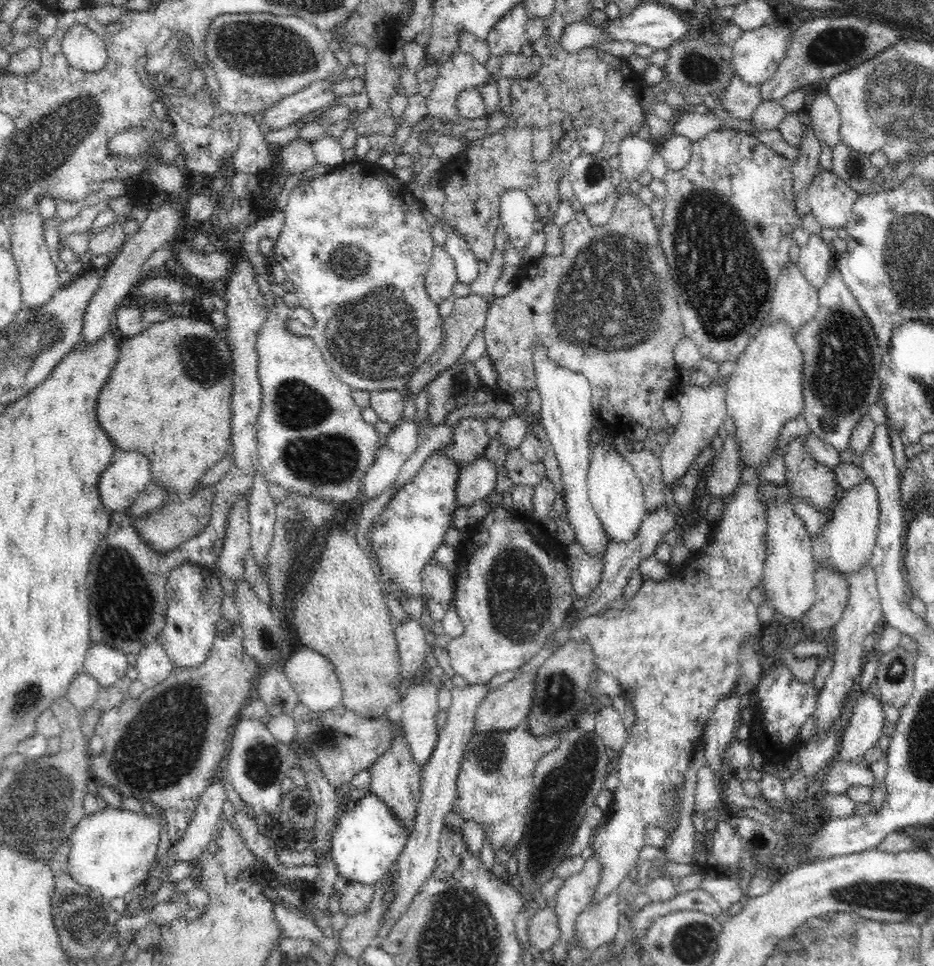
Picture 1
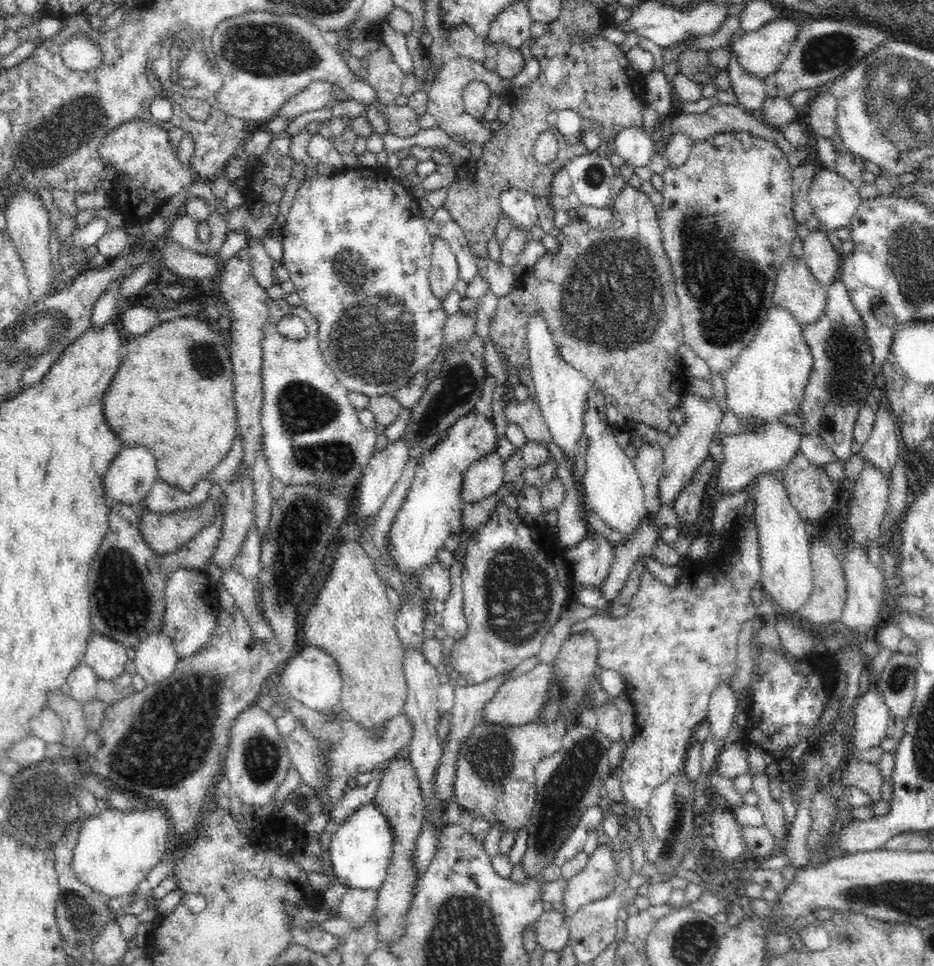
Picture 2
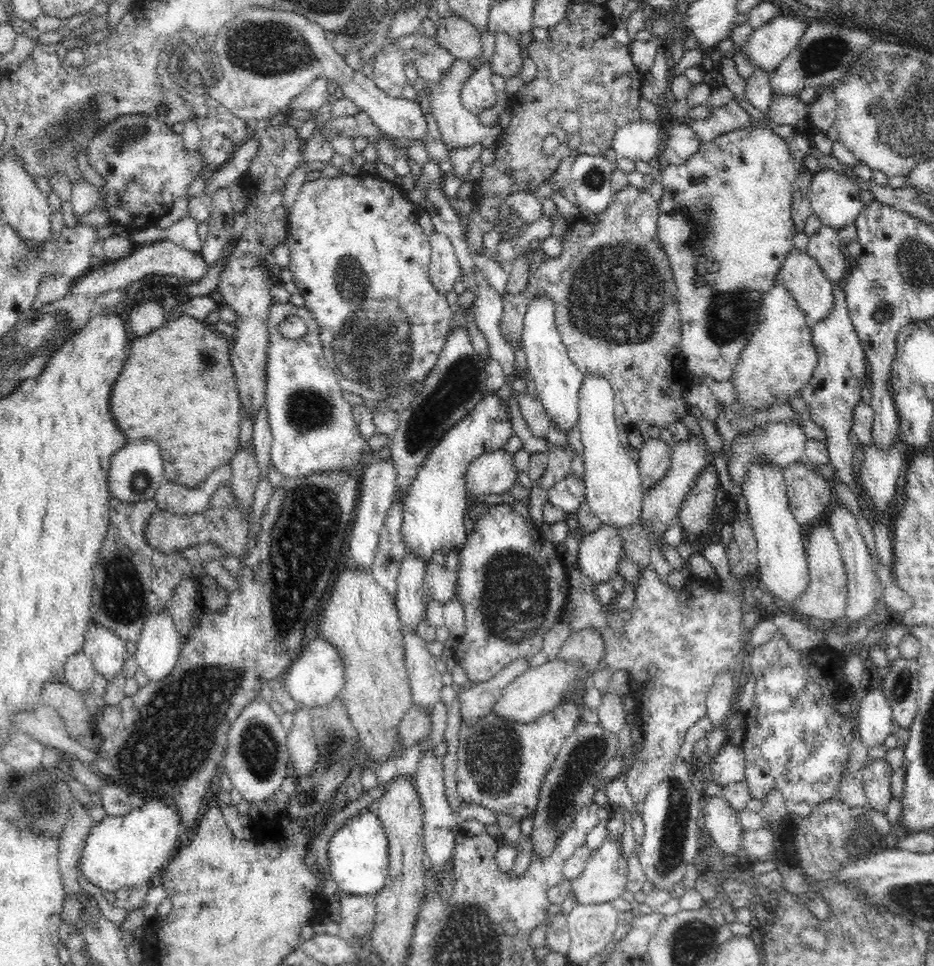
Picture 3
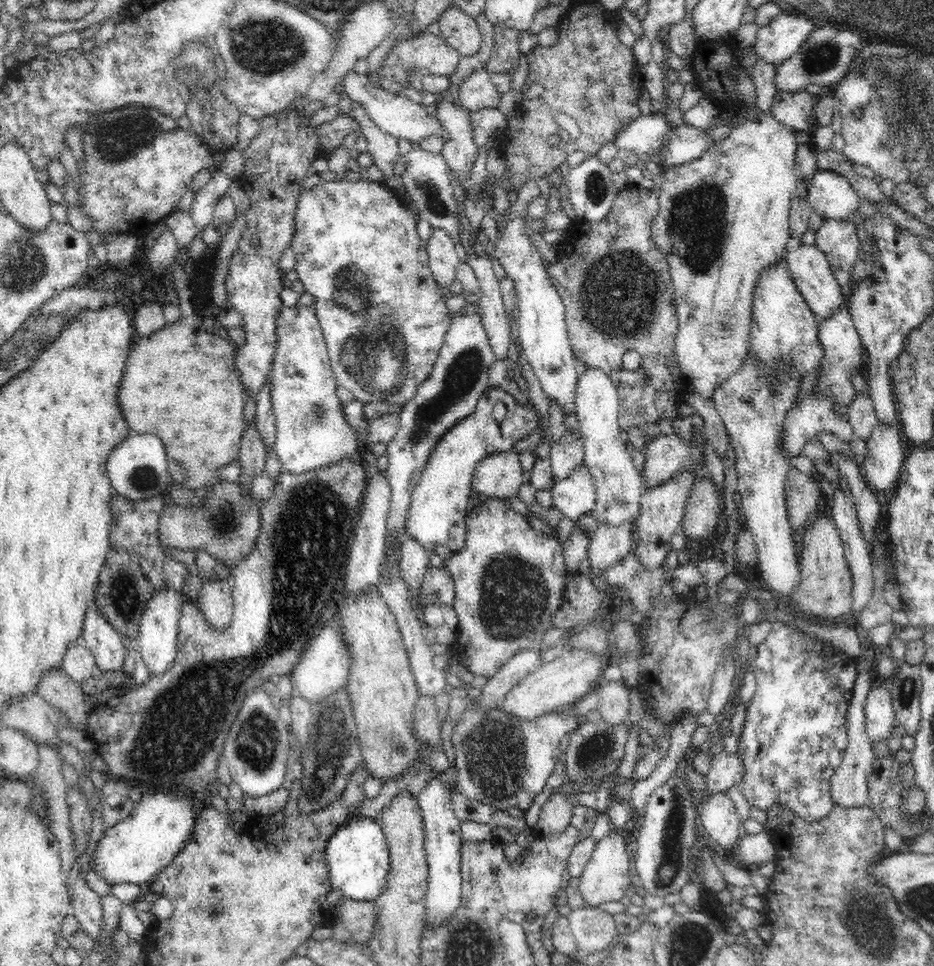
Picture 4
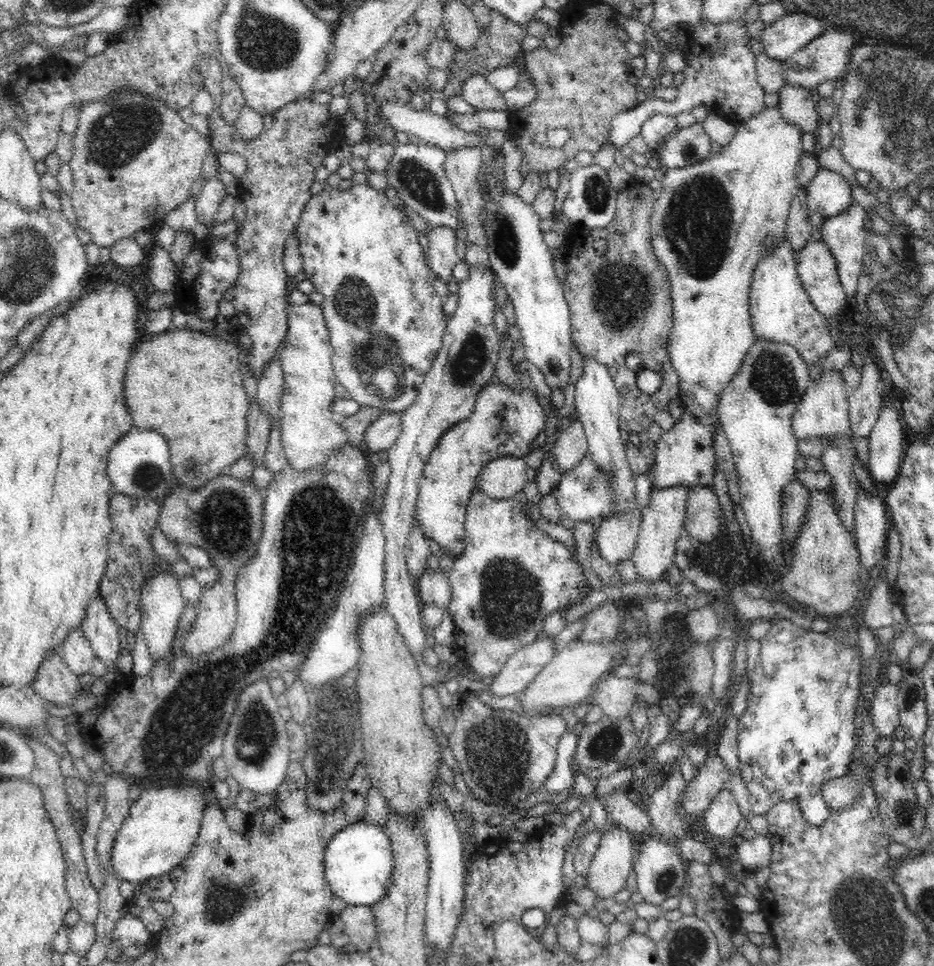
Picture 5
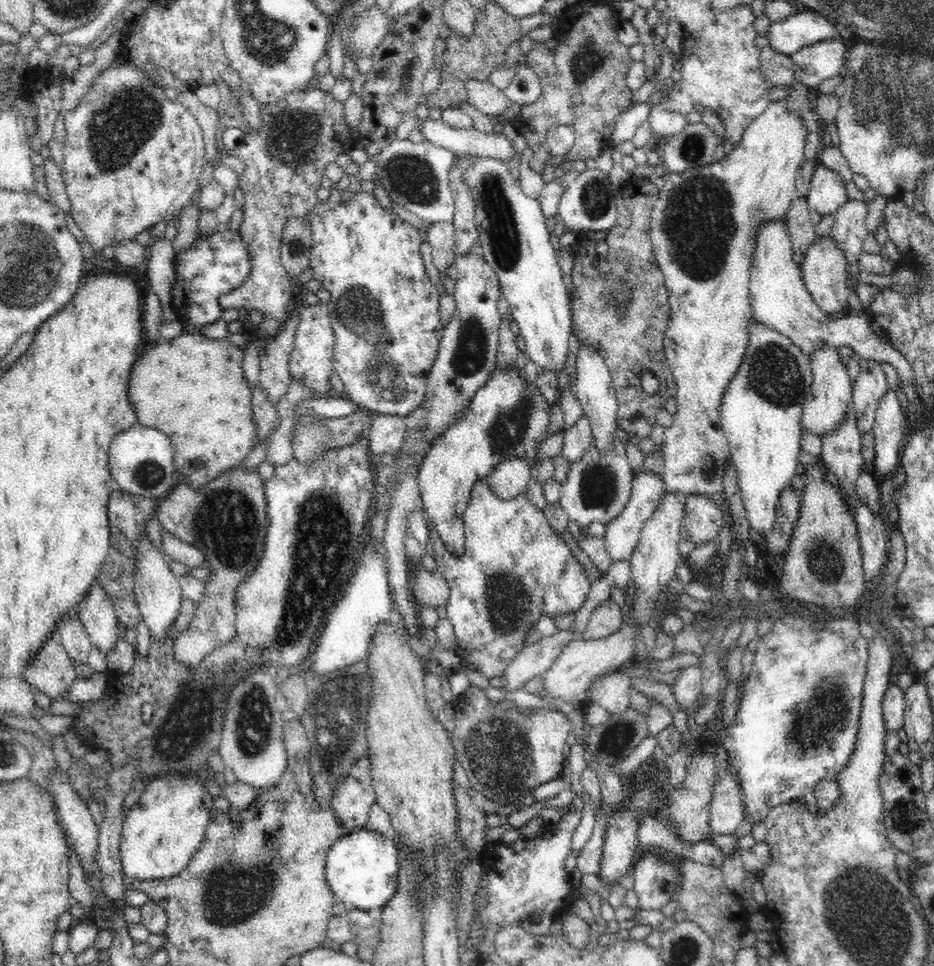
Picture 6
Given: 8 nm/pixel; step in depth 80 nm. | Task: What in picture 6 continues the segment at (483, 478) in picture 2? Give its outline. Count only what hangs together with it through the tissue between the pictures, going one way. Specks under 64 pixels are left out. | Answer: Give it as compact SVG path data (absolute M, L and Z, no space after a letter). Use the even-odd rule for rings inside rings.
M506 459L488 473L484 479L498 498L511 499L526 492L532 477L529 462L520 459Z

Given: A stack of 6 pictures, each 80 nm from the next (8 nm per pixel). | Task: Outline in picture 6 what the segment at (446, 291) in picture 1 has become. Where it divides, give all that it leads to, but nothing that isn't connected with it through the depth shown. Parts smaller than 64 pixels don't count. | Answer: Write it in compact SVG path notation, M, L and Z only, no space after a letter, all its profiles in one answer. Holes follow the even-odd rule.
M438 222L429 226L425 236L432 247L432 260L442 274L455 263L455 227L452 223Z

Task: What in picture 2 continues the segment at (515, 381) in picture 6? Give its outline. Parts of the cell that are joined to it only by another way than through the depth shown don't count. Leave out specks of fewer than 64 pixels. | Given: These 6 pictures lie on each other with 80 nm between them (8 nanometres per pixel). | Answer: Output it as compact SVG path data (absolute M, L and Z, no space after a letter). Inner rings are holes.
M476 409L458 420L444 438L428 452L416 468L411 487L407 490L394 520L391 522L387 549L395 568L402 576L414 576L436 560L437 552L452 533L467 537L462 526L462 481L466 470L482 456L496 451L498 440L492 420Z

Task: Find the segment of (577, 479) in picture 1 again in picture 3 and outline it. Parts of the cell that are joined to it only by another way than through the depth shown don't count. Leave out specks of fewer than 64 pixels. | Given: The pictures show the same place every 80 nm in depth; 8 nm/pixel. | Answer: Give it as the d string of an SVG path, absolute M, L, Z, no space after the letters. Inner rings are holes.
M546 295L535 297L525 313L522 344L527 357L530 378L534 379L547 416L564 434L568 434L578 424L579 390L585 374L582 374L570 360L566 347L562 344L561 336L558 334L555 317L556 305L552 303L552 299Z

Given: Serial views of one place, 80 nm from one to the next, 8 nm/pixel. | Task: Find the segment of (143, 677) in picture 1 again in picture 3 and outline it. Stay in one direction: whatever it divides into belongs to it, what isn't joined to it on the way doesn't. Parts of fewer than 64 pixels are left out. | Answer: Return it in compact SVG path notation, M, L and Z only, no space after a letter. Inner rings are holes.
M167 605L146 618L136 644L136 661L148 681L167 678L175 668L182 643Z

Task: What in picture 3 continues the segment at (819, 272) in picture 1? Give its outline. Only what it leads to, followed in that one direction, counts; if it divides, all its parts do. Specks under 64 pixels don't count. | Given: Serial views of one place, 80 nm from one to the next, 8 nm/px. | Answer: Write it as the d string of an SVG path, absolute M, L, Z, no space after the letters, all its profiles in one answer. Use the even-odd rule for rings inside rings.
M823 225L808 240L808 254L821 266L821 271L834 283L840 283L850 266L842 250L850 245L839 236L839 231L832 226Z

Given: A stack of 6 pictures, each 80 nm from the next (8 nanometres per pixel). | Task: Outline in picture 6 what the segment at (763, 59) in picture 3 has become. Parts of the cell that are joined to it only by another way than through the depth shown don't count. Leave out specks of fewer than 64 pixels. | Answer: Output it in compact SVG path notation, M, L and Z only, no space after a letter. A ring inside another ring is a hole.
M808 10L771 23L767 37L772 50L793 55L801 48L840 36L826 16Z

